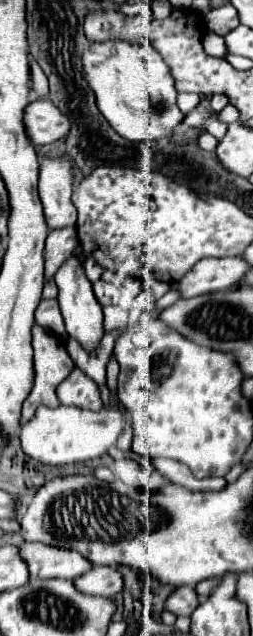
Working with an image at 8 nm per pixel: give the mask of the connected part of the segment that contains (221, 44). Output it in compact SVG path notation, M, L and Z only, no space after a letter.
M210 30L204 31L202 44L205 52L210 56L223 58L226 55L224 38Z

